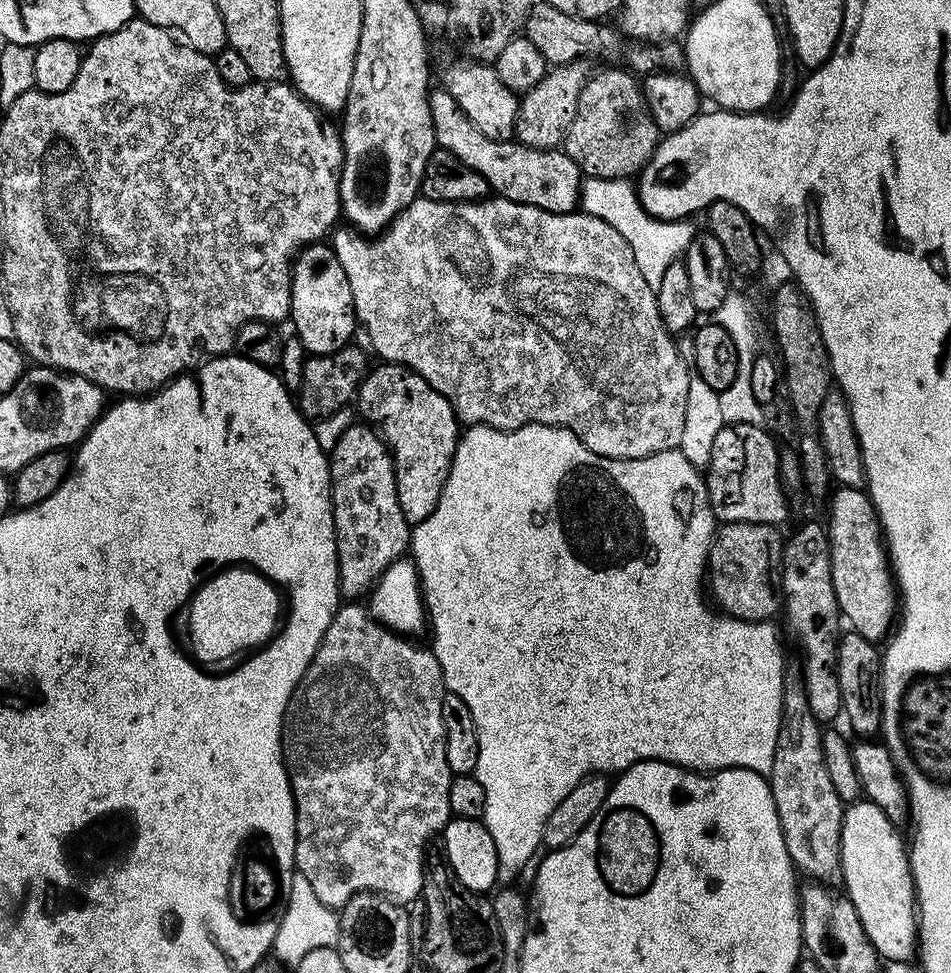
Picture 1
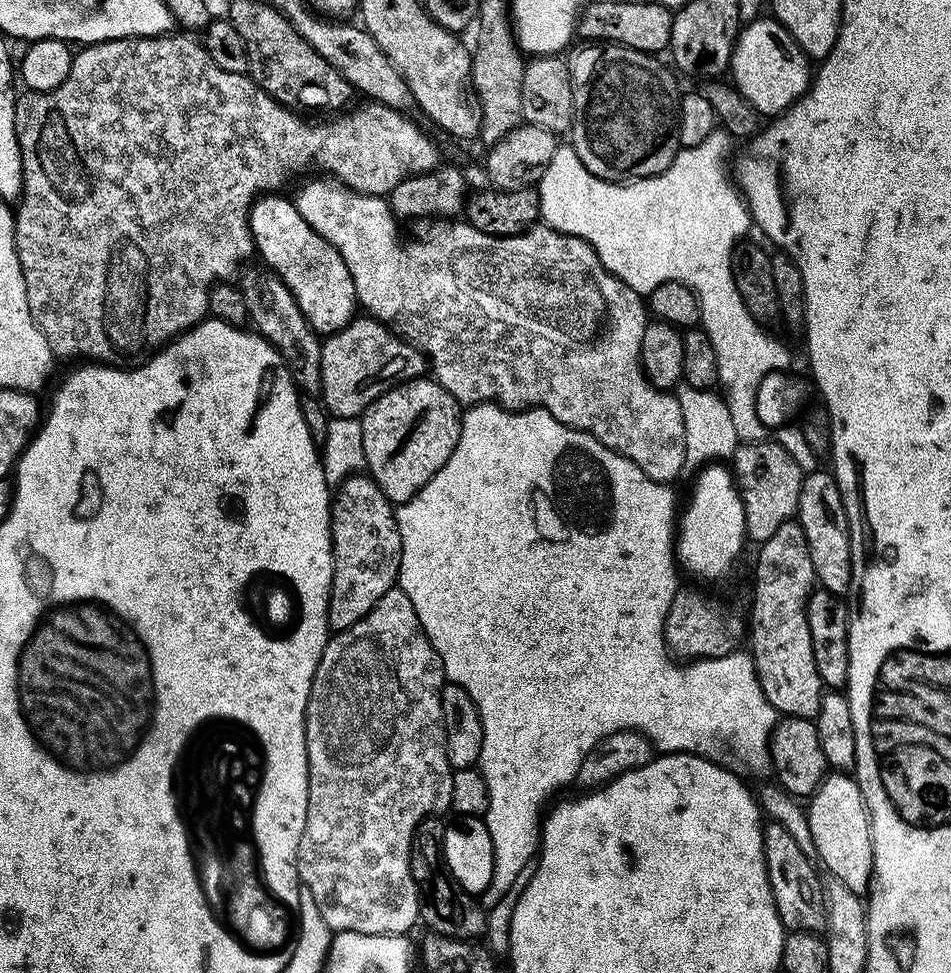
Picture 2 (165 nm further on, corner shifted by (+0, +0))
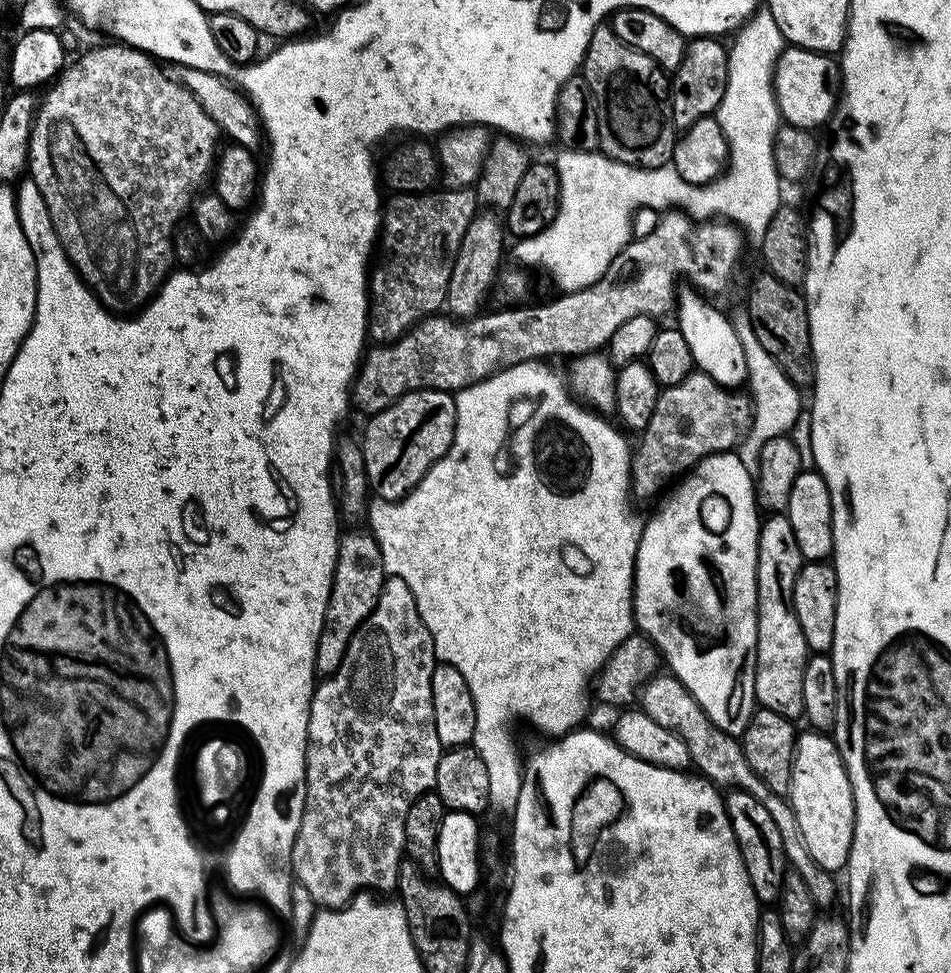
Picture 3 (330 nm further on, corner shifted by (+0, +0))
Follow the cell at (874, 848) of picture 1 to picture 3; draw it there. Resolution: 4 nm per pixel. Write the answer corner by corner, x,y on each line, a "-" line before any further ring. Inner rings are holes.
804,730
797,735
787,799
794,810
794,818
798,818
802,838
806,838
810,858
833,874
839,873
839,868
840,871
847,869
854,838
856,807
844,759
840,757
831,735
815,730

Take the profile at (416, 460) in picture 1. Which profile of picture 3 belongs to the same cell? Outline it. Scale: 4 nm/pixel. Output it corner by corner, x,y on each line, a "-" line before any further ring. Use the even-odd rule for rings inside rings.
426,388
398,398
389,408
375,413
369,420
372,421
365,426
362,435
369,489
382,500
403,500
450,450
456,429
456,398
453,393
435,392

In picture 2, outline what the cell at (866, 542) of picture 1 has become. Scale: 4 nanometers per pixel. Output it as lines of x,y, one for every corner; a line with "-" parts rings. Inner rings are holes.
809,471
805,475
796,511
798,523
810,546
810,560
814,562
814,574
819,587
837,594
847,593
852,588
852,543
848,537
846,510
831,471

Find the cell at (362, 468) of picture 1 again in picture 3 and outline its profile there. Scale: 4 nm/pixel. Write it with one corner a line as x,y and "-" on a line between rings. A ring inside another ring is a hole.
345,531
340,537
340,549
336,555
336,577
332,580
330,602
324,615
324,629
318,634
318,646
314,654
316,671
321,677
333,676
342,666
342,658
346,654
346,646
350,646
350,638
362,626
364,619
376,608
380,591
386,579
384,563
378,550
378,542
371,531

